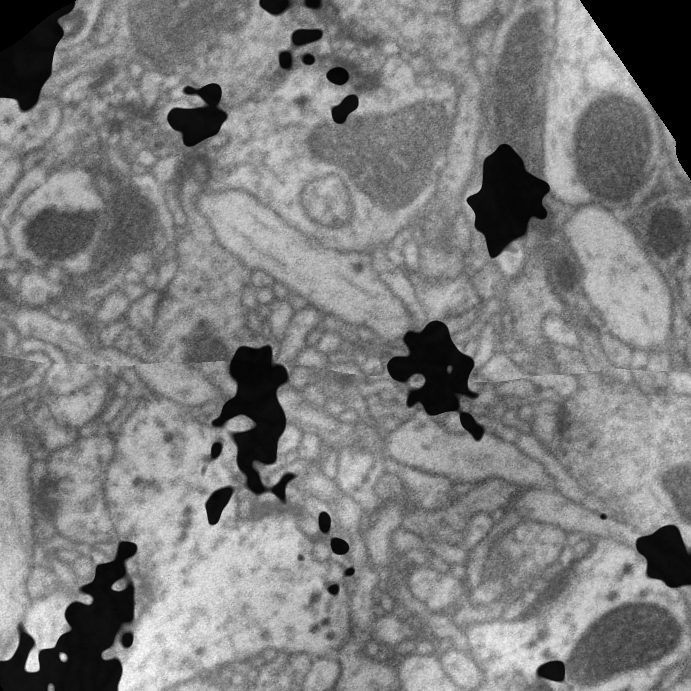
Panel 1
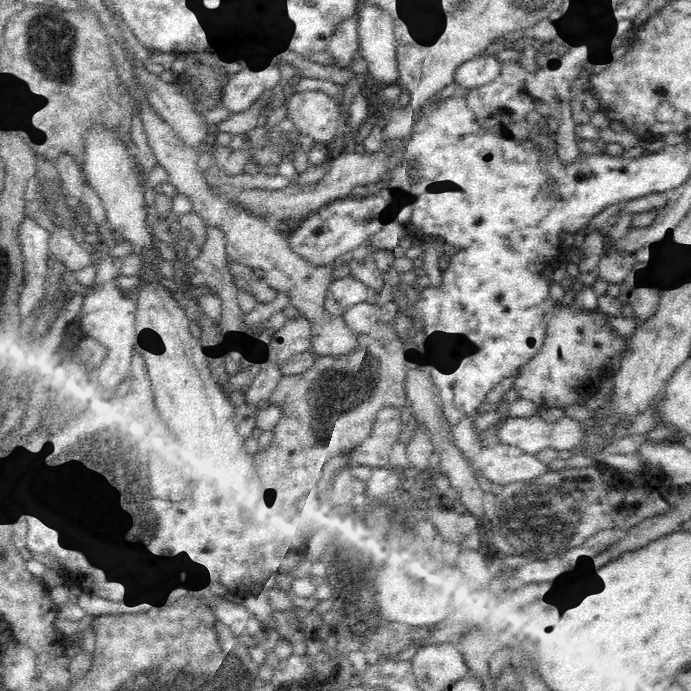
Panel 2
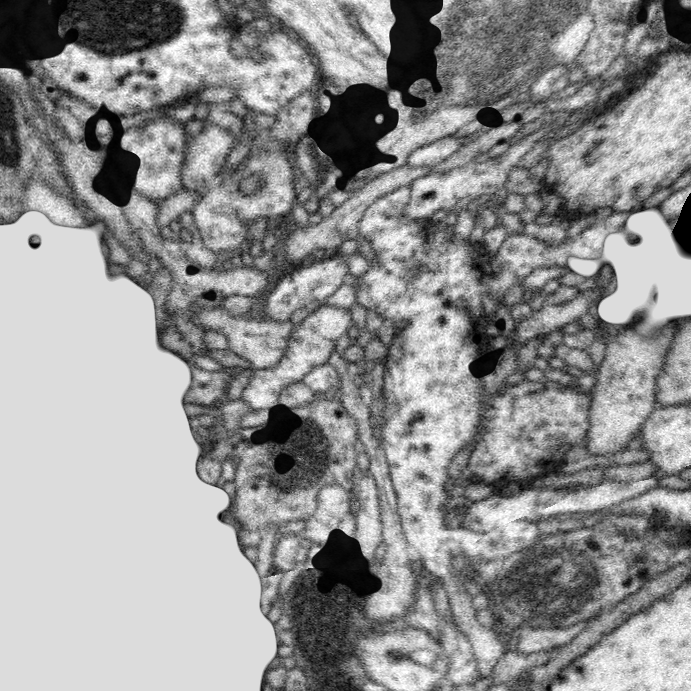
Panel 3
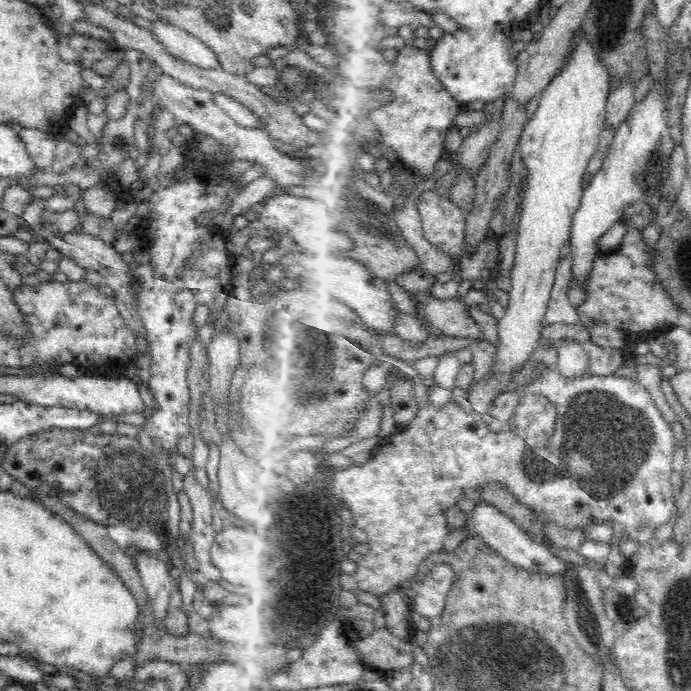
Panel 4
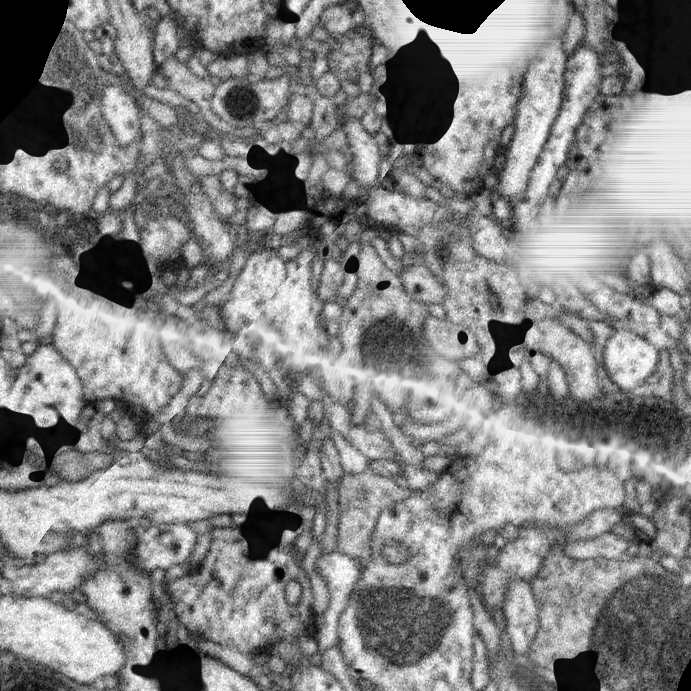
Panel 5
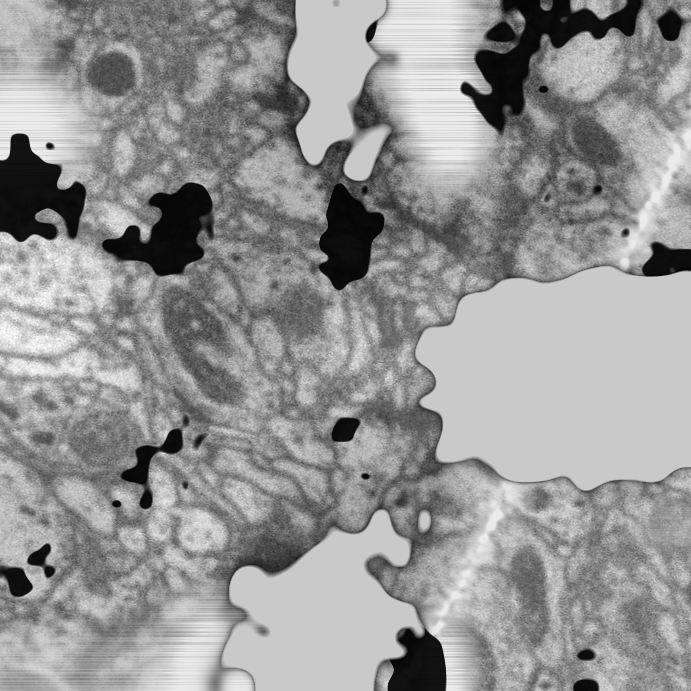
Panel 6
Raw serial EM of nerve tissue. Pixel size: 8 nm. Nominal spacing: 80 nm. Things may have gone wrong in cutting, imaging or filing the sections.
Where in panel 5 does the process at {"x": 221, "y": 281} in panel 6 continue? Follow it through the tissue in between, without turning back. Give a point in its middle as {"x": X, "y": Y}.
{"x": 419, "y": 280}

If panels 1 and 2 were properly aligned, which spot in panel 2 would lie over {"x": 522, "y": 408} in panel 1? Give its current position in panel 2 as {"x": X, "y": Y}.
{"x": 140, "y": 211}

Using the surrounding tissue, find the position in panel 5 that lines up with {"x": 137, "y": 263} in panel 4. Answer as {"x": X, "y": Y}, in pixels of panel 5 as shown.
{"x": 350, "y": 161}

